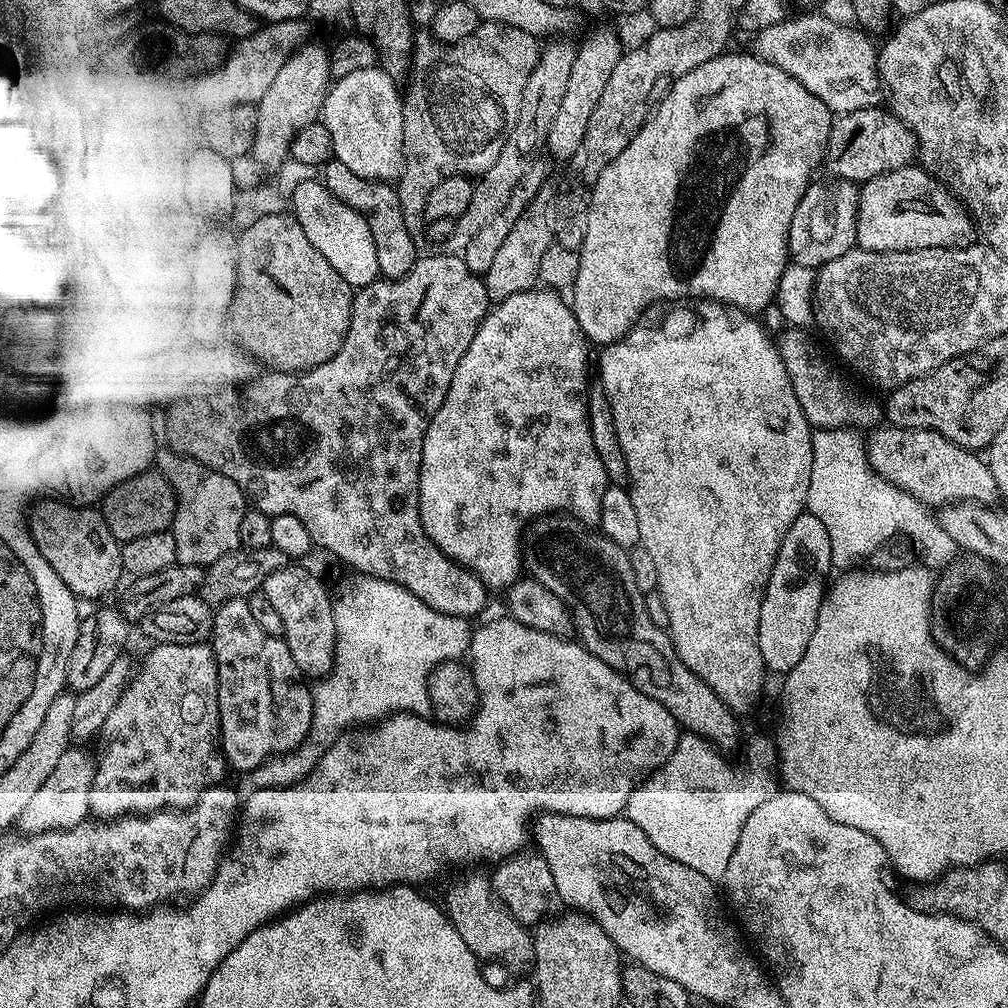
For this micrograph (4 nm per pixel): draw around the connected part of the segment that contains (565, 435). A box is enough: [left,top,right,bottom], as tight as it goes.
[420,290,610,590]

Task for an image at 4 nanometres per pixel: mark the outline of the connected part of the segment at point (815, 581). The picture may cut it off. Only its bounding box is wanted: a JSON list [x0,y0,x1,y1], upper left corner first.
[758,510,833,673]

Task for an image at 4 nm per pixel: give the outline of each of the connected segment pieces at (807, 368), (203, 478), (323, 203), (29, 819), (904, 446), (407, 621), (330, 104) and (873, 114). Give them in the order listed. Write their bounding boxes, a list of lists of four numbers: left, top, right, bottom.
[[778,327,882,430],[154,450,246,566],[290,179,378,290],[18,746,97,832],[866,427,997,510],[238,574,474,793],[322,66,404,182],[824,106,917,184]]

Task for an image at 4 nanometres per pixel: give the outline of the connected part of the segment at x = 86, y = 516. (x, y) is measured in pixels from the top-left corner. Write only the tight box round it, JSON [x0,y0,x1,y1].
[26,498,122,601]

